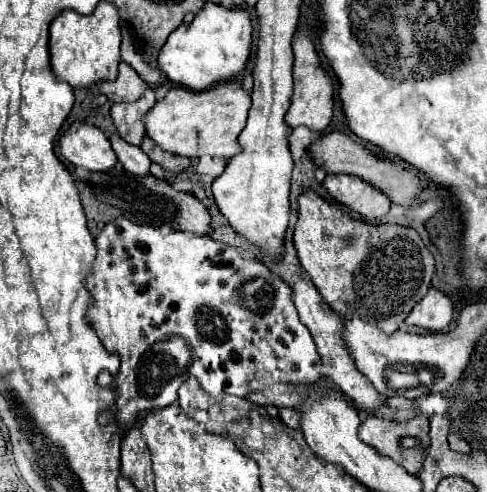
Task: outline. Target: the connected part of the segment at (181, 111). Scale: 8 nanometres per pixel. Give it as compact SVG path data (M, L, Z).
M236 81L218 83L206 91L192 91L184 87L170 89L162 101L144 117L146 133L164 151L184 157L234 157L238 155L238 135L244 129L246 113L250 109L250 91Z

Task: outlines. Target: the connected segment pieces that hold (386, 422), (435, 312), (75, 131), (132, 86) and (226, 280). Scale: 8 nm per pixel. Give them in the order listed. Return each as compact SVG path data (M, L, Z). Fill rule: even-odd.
M368 417L358 431L358 437L366 443L376 447L380 453L384 453L386 457L390 457L392 461L396 461L398 465L402 465L406 471L410 473L418 473L422 469L424 457L426 457L426 447L430 447L430 421L428 417L414 417L410 421L390 421L390 419L382 419L382 417Z
M430 287L426 297L414 305L404 323L428 331L446 331L452 317L454 317L454 305L448 299L448 295Z
M76 121L60 137L60 153L88 171L108 171L116 163L116 153L104 133L84 121Z
M120 63L120 75L118 75L116 81L100 81L100 83L96 83L96 89L100 93L104 93L114 103L136 101L138 97L142 97L146 87L148 85L138 77L138 73L128 63Z
M118 219L108 223L96 237L96 249L98 255L92 265L92 275L86 281L88 291L94 295L88 319L106 351L114 351L120 357L120 371L110 383L116 391L116 401L98 417L102 425L116 423L124 435L136 425L142 411L178 403L178 387L186 381L186 367L180 367L170 353L160 353L160 359L146 359L158 341L168 341L174 335L180 335L190 349L192 359L188 373L194 375L202 389L212 397L222 393L248 397L250 393L276 383L312 385L322 377L322 359L310 331L300 323L298 311L292 303L290 285L276 277L262 261L246 257L240 247L210 237L174 231L166 224L150 227ZM252 297L256 297L256 309L248 307Z

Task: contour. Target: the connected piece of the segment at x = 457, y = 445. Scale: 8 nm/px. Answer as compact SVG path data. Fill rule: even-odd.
M450 433L448 435L448 443L450 443L450 449L454 449L458 453L470 453L470 445L460 433Z

